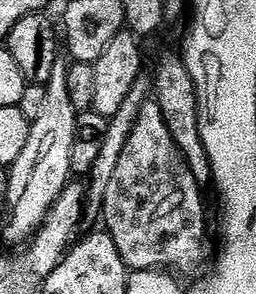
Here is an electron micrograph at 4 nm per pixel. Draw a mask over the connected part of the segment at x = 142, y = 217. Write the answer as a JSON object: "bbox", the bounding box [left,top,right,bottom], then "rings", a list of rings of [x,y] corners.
{"bbox":[101,100,207,276],"rings":[[[148,100],[137,112],[121,151],[121,160],[117,160],[117,169],[113,171],[113,180],[109,180],[109,188],[105,188],[101,215],[102,225],[107,234],[113,236],[113,244],[117,244],[117,252],[121,252],[121,260],[125,260],[128,271],[162,270],[184,276],[193,273],[206,260],[207,218],[203,215],[203,194],[197,180],[193,180],[193,172],[189,172],[185,156],[177,148],[173,136],[169,136],[161,108],[154,100]]]}

